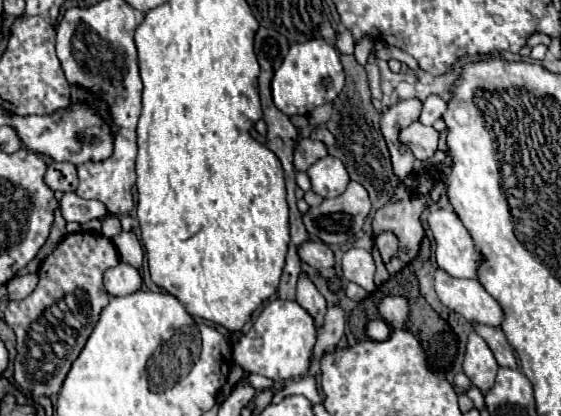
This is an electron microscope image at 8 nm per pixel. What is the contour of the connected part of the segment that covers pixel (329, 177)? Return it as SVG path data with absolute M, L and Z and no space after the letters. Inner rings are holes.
M323 157L307 169L311 189L321 197L337 197L349 183L345 165L335 157Z

